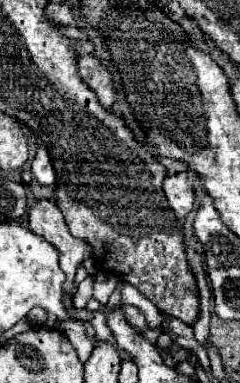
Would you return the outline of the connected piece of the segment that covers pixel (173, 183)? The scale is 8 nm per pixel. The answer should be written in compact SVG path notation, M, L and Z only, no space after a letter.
M186 171L172 175L172 177L166 177L164 193L166 193L170 207L172 207L172 211L176 213L178 219L184 219L194 209L196 191L194 191L194 187L190 187Z

